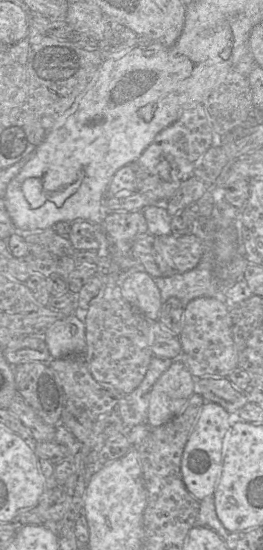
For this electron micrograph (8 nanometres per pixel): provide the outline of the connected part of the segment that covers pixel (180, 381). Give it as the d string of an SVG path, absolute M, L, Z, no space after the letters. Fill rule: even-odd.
M175 360L169 369L153 385L149 396L147 424L151 428L159 427L185 407L195 393L195 378L184 362Z

